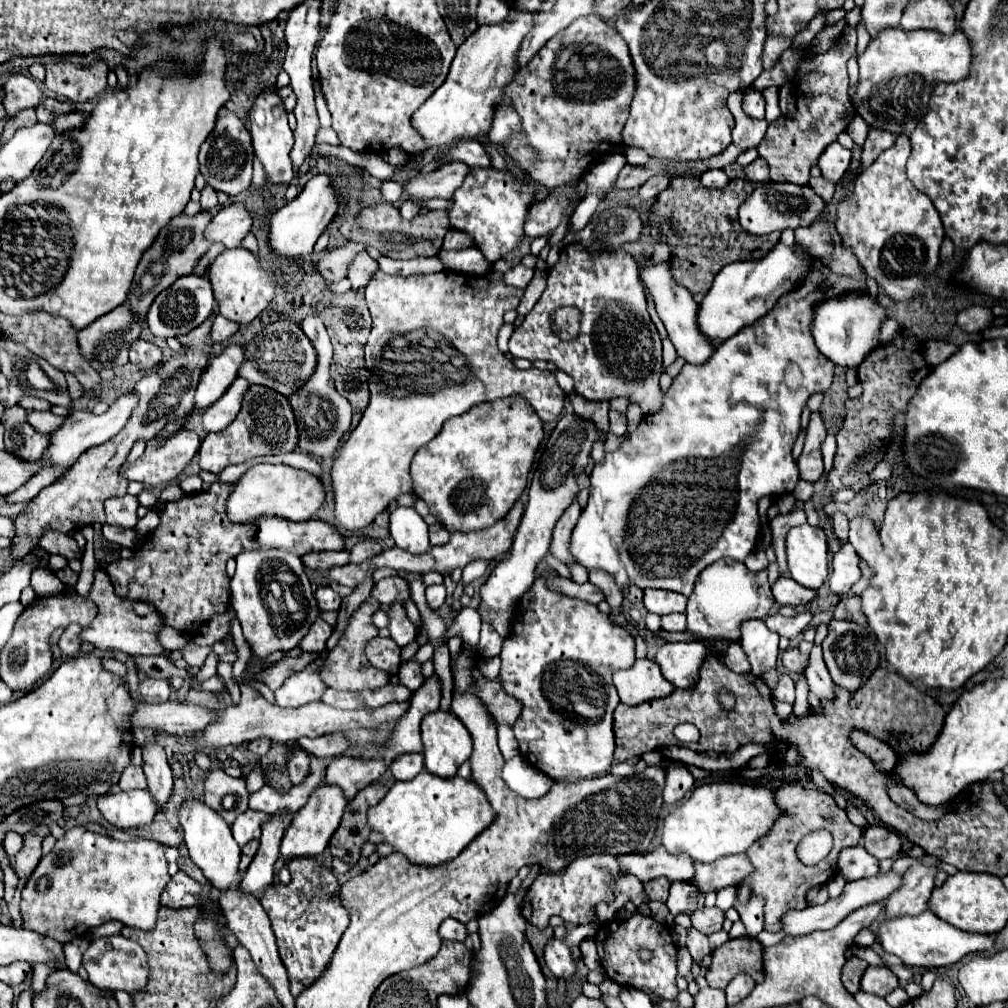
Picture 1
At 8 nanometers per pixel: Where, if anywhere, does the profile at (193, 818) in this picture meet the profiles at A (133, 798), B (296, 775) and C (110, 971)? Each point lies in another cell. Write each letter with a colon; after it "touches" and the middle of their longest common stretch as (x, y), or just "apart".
A: apart
B: apart
C: apart

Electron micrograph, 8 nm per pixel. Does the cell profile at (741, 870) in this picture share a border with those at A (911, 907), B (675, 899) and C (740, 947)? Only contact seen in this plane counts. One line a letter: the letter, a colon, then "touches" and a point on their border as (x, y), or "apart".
A: apart
B: touches (698, 887)
C: apart

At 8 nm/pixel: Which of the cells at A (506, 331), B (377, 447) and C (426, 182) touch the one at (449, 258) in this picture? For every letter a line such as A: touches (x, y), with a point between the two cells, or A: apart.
A: apart
B: touches (468, 273)
C: apart

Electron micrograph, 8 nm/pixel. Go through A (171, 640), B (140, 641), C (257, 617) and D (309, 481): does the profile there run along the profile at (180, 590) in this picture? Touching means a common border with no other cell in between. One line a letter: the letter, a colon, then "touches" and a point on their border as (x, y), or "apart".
A: touches (177, 629)
B: touches (133, 600)
C: touches (230, 592)
D: touches (226, 510)

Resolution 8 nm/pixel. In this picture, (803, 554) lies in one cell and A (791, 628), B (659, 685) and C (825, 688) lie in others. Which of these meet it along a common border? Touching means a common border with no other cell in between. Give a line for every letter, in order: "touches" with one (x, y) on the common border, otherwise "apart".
A: apart
B: apart
C: apart

